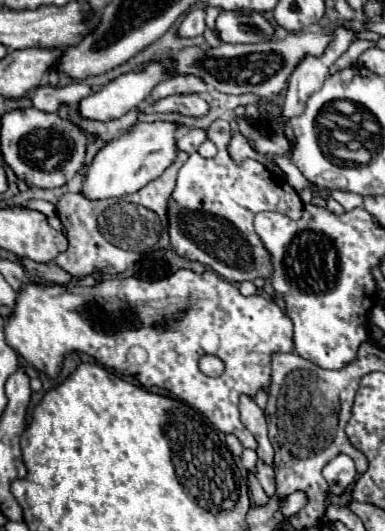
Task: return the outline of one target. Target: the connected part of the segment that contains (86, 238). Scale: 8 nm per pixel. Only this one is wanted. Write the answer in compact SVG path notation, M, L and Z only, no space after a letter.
M179 153L173 165L165 169L161 177L153 179L141 191L127 195L125 199L103 199L101 203L89 203L89 199L85 199L81 193L63 195L61 207L57 205L57 215L61 213L59 219L65 227L69 247L57 255L55 263L73 277L93 273L117 275L129 269L139 259L139 253L169 247L169 235L165 231L165 203L173 193L177 171L187 157L187 153Z

